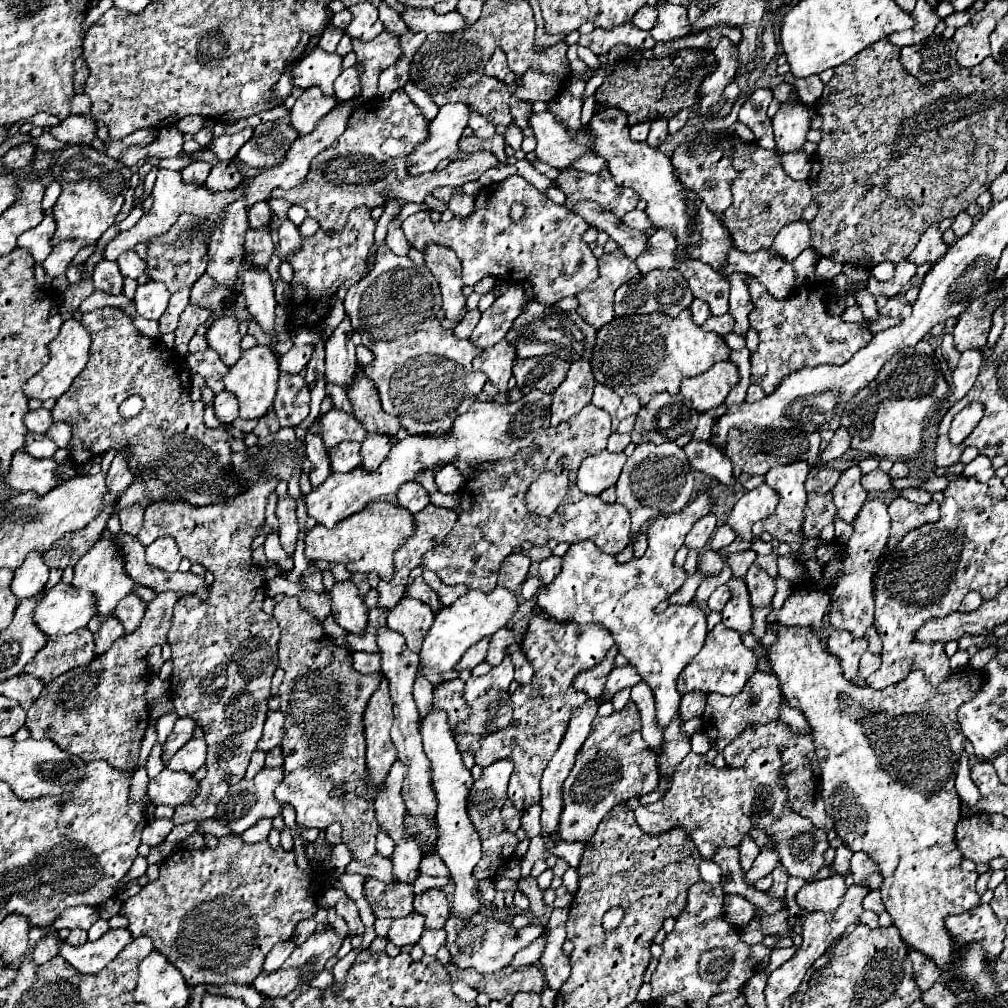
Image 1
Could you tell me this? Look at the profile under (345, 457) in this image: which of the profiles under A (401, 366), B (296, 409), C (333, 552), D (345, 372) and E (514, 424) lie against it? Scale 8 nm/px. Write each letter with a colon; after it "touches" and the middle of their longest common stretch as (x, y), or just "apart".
A: apart
B: apart
C: apart
D: apart
E: touches (345, 472)

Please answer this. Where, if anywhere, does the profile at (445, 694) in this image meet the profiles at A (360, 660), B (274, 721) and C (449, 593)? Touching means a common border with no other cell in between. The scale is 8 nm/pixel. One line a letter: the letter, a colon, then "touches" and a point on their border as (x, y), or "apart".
A: apart
B: apart
C: apart

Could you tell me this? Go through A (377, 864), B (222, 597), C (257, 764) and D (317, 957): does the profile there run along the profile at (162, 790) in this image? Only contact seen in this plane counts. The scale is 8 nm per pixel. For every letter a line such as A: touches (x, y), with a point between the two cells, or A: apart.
A: apart
B: touches (189, 796)
C: apart
D: apart

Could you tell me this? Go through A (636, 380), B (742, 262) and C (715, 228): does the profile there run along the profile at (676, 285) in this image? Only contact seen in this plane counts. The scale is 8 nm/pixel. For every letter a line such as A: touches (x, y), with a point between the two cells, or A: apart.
A: touches (653, 313)
B: apart
C: apart

